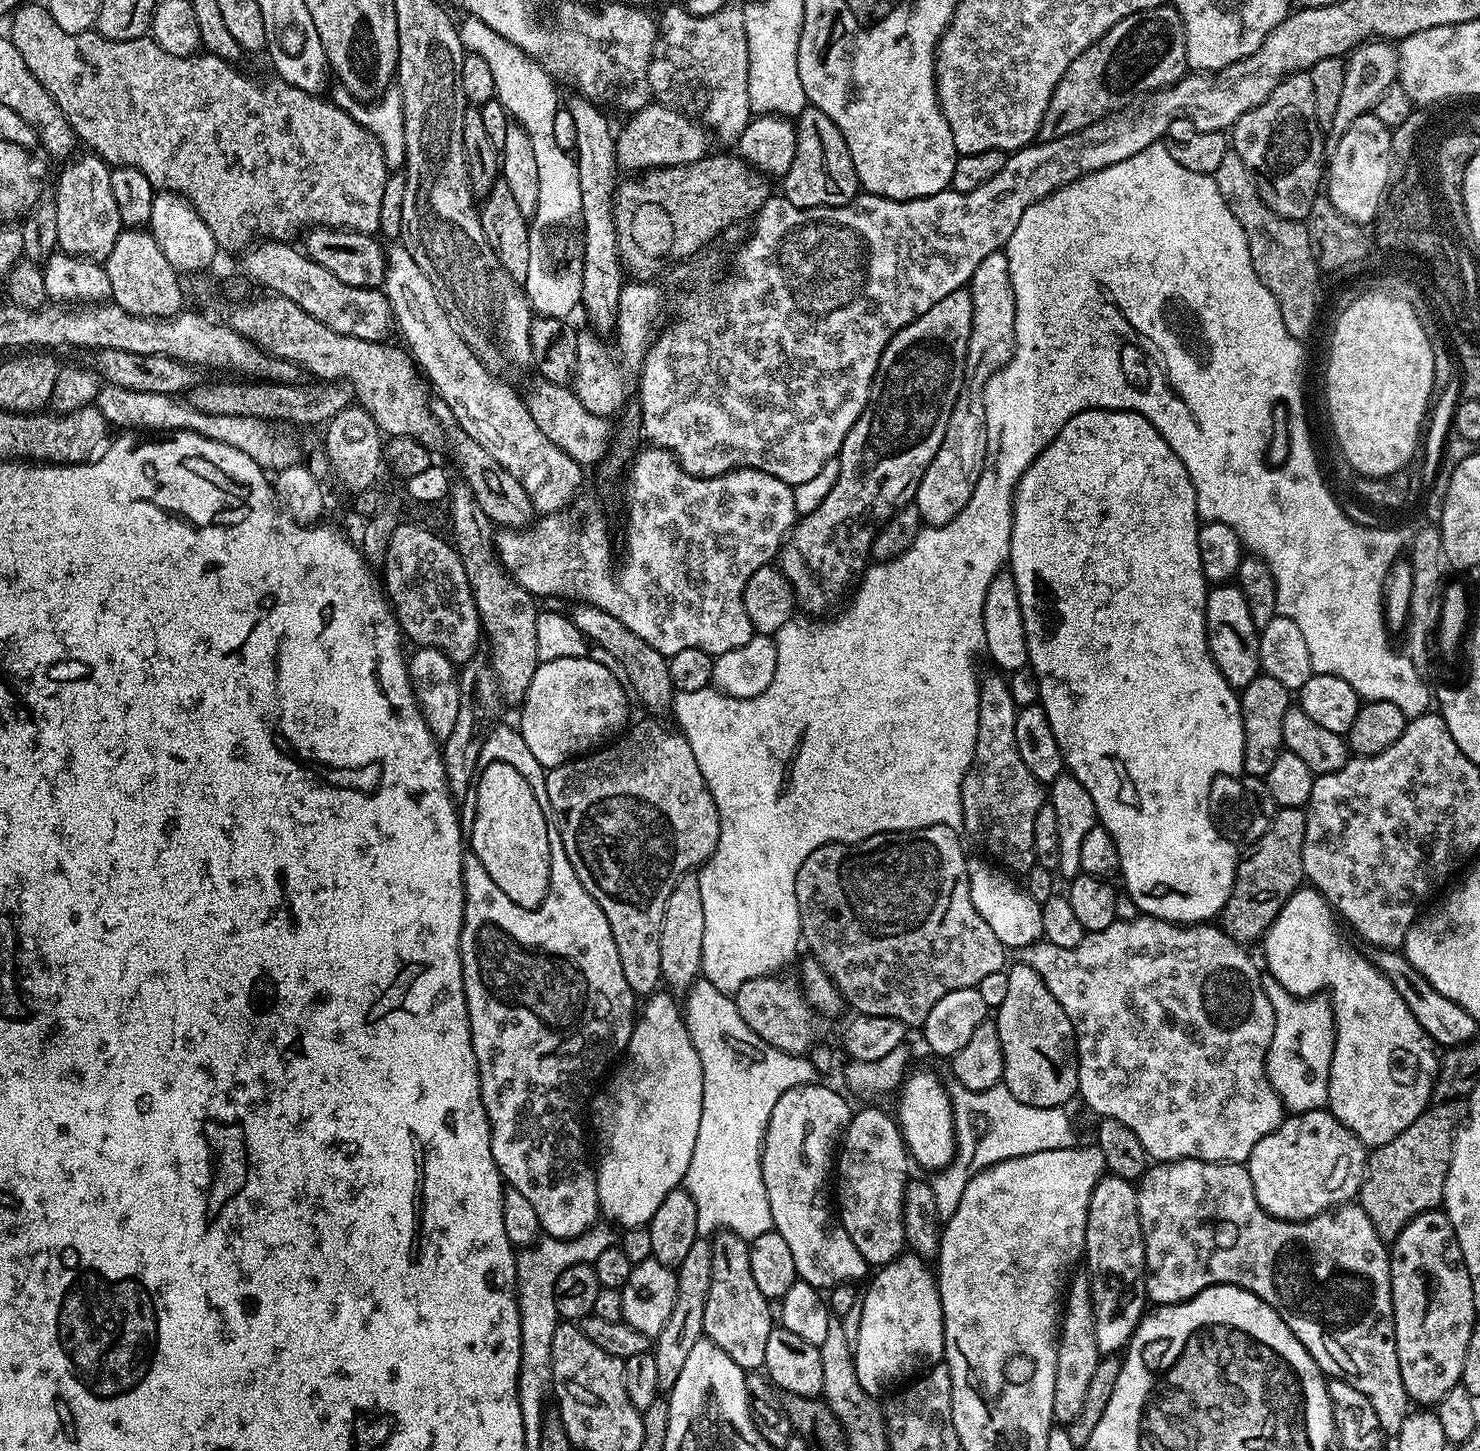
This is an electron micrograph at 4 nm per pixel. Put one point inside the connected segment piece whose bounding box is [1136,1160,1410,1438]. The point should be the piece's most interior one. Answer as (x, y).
(1328, 1278)

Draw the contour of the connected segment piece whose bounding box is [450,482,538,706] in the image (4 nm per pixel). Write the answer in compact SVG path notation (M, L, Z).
M463 482L453 483L451 502L453 536L451 539L454 541L455 549L463 557L466 578L472 587L483 635L492 643L492 656L490 655L492 673L496 676L503 703L519 706L524 703L524 695L538 665L535 652L537 601L499 564L494 551L494 534L490 529L490 522L486 514L482 514L482 506L478 506L470 486Z

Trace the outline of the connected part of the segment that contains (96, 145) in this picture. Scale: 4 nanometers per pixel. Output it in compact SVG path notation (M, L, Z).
M43 3L27 4L11 13L10 38L14 46L18 46L18 54L22 54L26 66L30 66L30 74L34 74L34 78L38 78L42 86L46 86L54 102L58 102L62 114L76 131L77 141L83 147L84 144L88 147L85 149L101 156L112 168L134 166L142 170L146 178L150 178L153 189L161 192L176 192L184 197L193 210L200 215L202 222L210 226L216 247L221 253L243 253L257 238L288 242L293 239L291 236L299 237L305 230L314 228L342 228L350 232L379 233L378 217L382 211L382 190L386 190L386 182L390 175L390 169L384 161L382 146L370 130L363 128L349 112L333 104L331 99L323 95L315 96L306 90L298 90L298 86L290 86L279 78L271 78L272 80L266 81L265 84L259 84L258 81L251 80L246 73L239 72L239 67L235 63L228 63L220 57L209 54L190 56L166 54L162 46L152 41L151 35L139 36L133 40L111 40L95 30L82 34L66 34L66 30L62 30L62 26L54 22L54 18Z

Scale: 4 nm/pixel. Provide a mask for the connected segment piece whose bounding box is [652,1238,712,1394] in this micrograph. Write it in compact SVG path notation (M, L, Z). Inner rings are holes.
M697 1238L690 1246L680 1268L675 1269L678 1282L678 1298L674 1298L674 1310L670 1310L670 1319L666 1326L654 1337L655 1369L658 1370L657 1386L661 1393L671 1392L678 1374L682 1374L682 1365L686 1362L690 1350L704 1336L704 1307L710 1294L710 1270L712 1269L712 1246L707 1239Z

